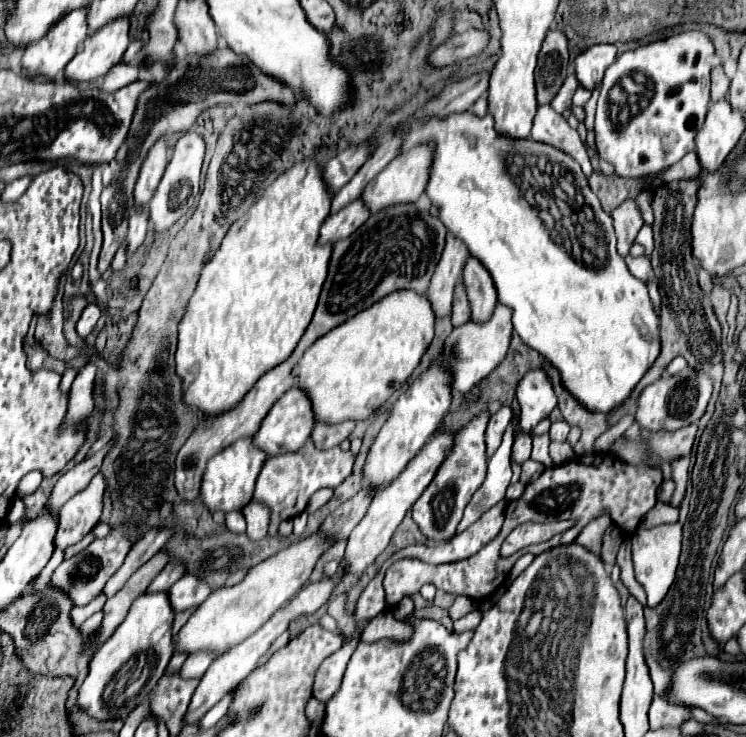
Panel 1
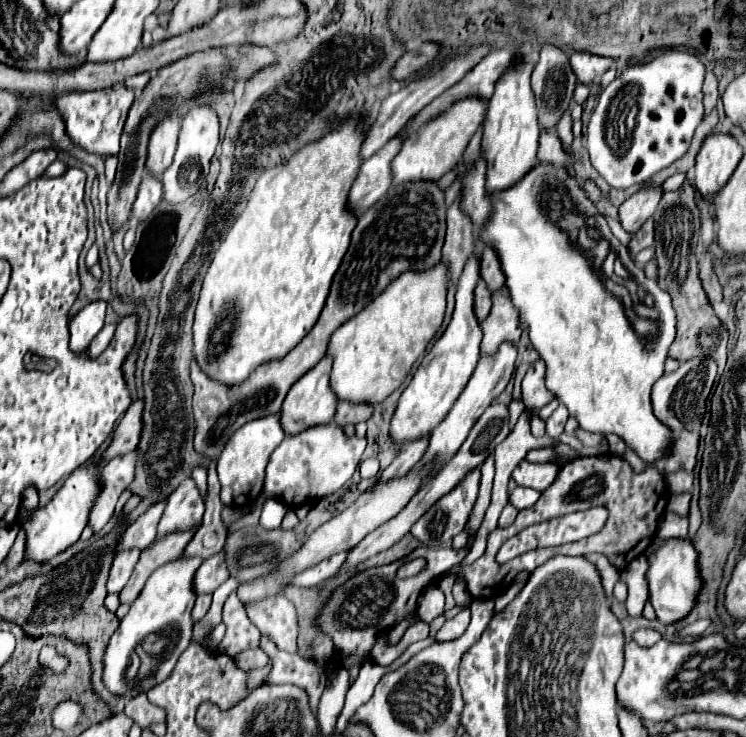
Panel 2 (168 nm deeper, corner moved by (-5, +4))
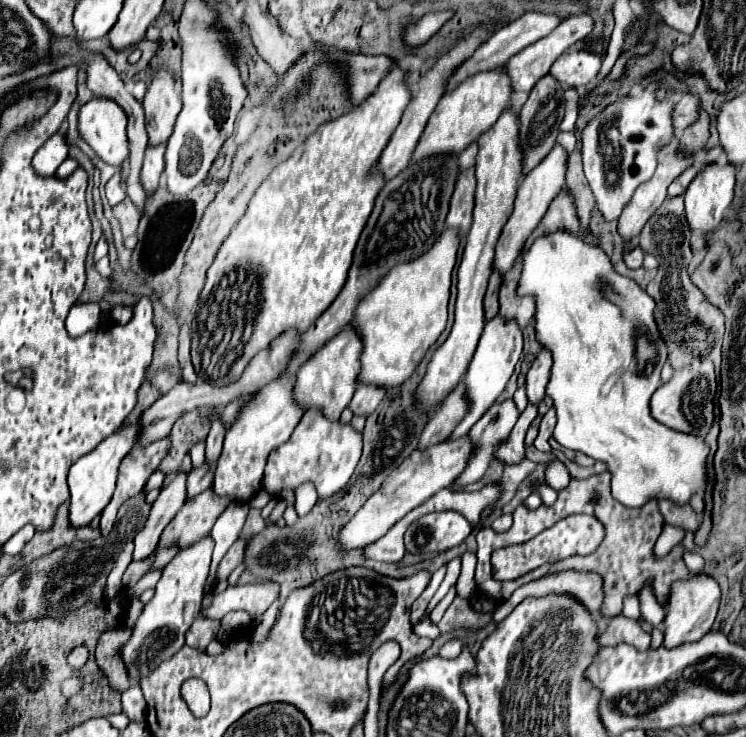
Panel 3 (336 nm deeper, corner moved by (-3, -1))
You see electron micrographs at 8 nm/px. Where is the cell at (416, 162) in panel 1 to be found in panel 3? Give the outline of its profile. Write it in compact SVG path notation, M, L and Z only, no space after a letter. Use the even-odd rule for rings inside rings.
M493 69L485 73L477 73L465 79L455 91L445 93L411 155L411 161L423 161L435 155L459 155L465 147L469 147L481 133L491 129L499 119L501 111L511 105L511 85L509 77L505 77L503 69Z

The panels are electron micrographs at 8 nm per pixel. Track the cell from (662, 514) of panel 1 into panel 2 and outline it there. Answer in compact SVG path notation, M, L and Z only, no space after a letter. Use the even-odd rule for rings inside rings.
M665 512L661 524L659 524L659 538L689 538L687 534L687 518L677 516L675 512Z

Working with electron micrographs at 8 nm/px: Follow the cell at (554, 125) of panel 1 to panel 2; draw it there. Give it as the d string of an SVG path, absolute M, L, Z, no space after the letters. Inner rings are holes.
M549 130L549 132L541 132L539 138L539 152L537 152L539 162L543 164L553 164L553 166L565 166L567 162L573 160L573 154L567 154L557 138L557 130Z

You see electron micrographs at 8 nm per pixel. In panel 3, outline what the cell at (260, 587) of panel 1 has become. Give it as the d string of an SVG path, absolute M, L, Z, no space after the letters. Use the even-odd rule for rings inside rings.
M469 437L455 439L453 443L437 443L425 451L413 451L397 469L393 469L383 485L361 505L361 509L347 521L337 539L339 549L361 549L369 543L381 539L399 519L403 519L411 509L425 503L437 491L449 487L453 479L465 469L465 459L469 459Z

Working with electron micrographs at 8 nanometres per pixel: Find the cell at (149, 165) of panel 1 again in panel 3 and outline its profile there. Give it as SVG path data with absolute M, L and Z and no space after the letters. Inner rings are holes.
M159 67L143 99L147 115L149 145L167 143L173 133L175 119L181 111L181 93L175 85L175 75L167 67Z

